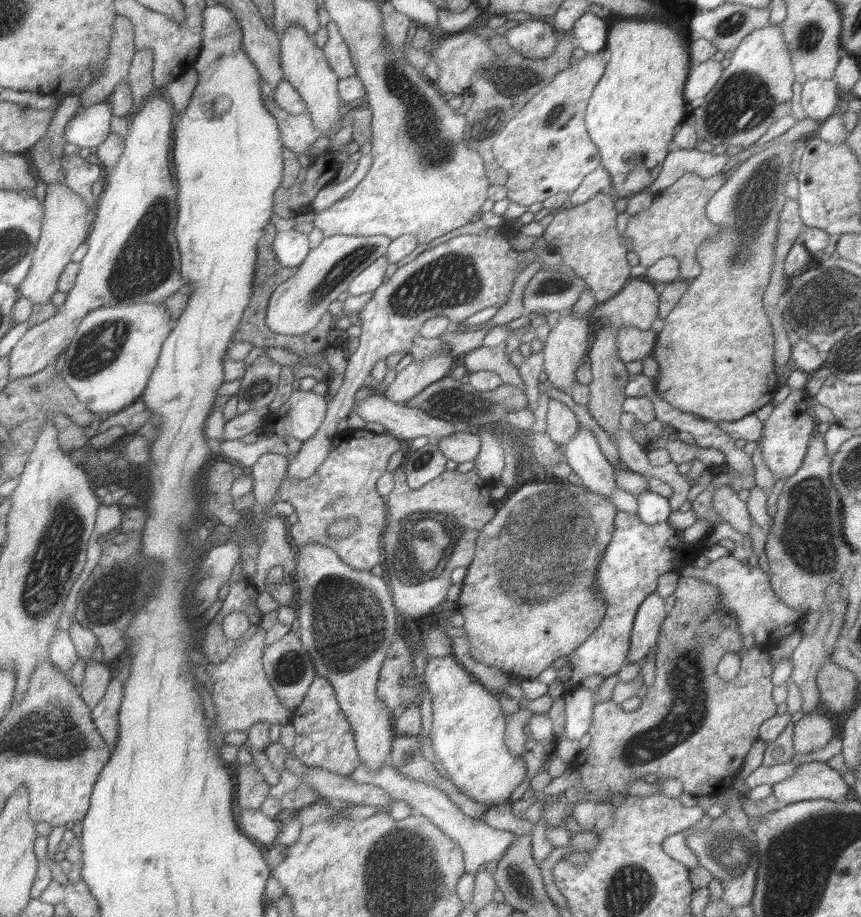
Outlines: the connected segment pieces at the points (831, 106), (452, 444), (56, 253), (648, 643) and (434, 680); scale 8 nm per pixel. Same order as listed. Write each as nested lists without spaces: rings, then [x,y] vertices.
[[[807,80],[801,90],[801,108],[805,118],[825,122],[831,114],[839,112],[843,96],[839,94],[837,82],[831,80]]]
[[[455,432],[449,438],[441,438],[437,442],[437,448],[453,462],[465,464],[465,462],[475,462],[479,450],[481,450],[481,438],[477,432]]]
[[[59,184],[47,186],[47,194],[45,194],[45,202],[43,202],[41,236],[39,236],[35,250],[33,250],[31,268],[29,268],[25,280],[17,286],[19,298],[27,298],[31,302],[31,306],[51,304],[53,294],[57,292],[59,276],[65,270],[65,266],[69,264],[71,254],[75,252],[75,248],[81,242],[87,240],[87,232],[89,232],[87,220],[89,218],[93,218],[93,214],[89,214],[81,196],[75,196],[75,192],[71,192],[69,186],[59,186]]]
[[[651,594],[637,610],[633,630],[631,630],[631,646],[625,658],[625,664],[641,662],[651,650],[657,646],[657,638],[661,632],[663,620],[669,616],[667,604],[657,594]]]
[[[451,656],[429,658],[425,668],[425,684],[431,694],[431,750],[435,762],[447,772],[449,782],[469,800],[485,806],[509,802],[521,784],[529,782],[525,760],[521,754],[513,758],[505,744],[507,718],[499,708],[499,694],[489,692]]]

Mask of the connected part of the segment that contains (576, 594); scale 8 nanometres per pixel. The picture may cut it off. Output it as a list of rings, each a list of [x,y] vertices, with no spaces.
[[[559,480],[559,482],[527,482],[523,486],[519,486],[517,492],[513,492],[505,502],[503,506],[495,512],[493,520],[489,520],[481,534],[477,536],[477,542],[475,542],[475,558],[473,562],[467,566],[467,576],[463,580],[463,588],[461,588],[461,594],[459,594],[459,600],[457,600],[457,612],[463,616],[465,624],[463,624],[463,630],[467,632],[467,638],[469,638],[469,654],[475,662],[479,664],[485,664],[489,668],[497,668],[513,678],[537,678],[545,668],[553,666],[553,662],[557,658],[563,658],[563,656],[569,656],[573,654],[593,632],[595,628],[601,624],[605,612],[607,612],[607,602],[601,594],[601,590],[597,590],[595,586],[595,580],[597,580],[597,574],[599,574],[599,562],[613,538],[613,532],[615,532],[615,516],[617,516],[617,508],[607,500],[607,496],[603,494],[597,494],[597,492],[591,492],[589,488],[581,486],[579,482],[577,484],[569,484],[567,480]]]

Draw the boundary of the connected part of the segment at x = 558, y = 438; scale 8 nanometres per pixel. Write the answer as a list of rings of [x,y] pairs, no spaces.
[[[549,400],[547,408],[547,436],[553,444],[565,446],[577,434],[577,416],[561,400]]]

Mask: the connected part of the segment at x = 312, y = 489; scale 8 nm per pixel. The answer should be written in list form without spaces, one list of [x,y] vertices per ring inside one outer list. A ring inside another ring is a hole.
[[[343,430],[331,438],[327,460],[309,476],[285,476],[279,486],[279,500],[295,508],[297,524],[291,526],[291,542],[305,546],[319,542],[331,548],[341,562],[357,572],[369,572],[373,566],[383,564],[383,534],[387,526],[387,500],[377,494],[375,482],[385,472],[389,456],[401,448],[401,440],[389,434],[373,434],[367,430]],[[339,520],[353,520],[357,526],[345,538],[331,538],[329,528]]]

